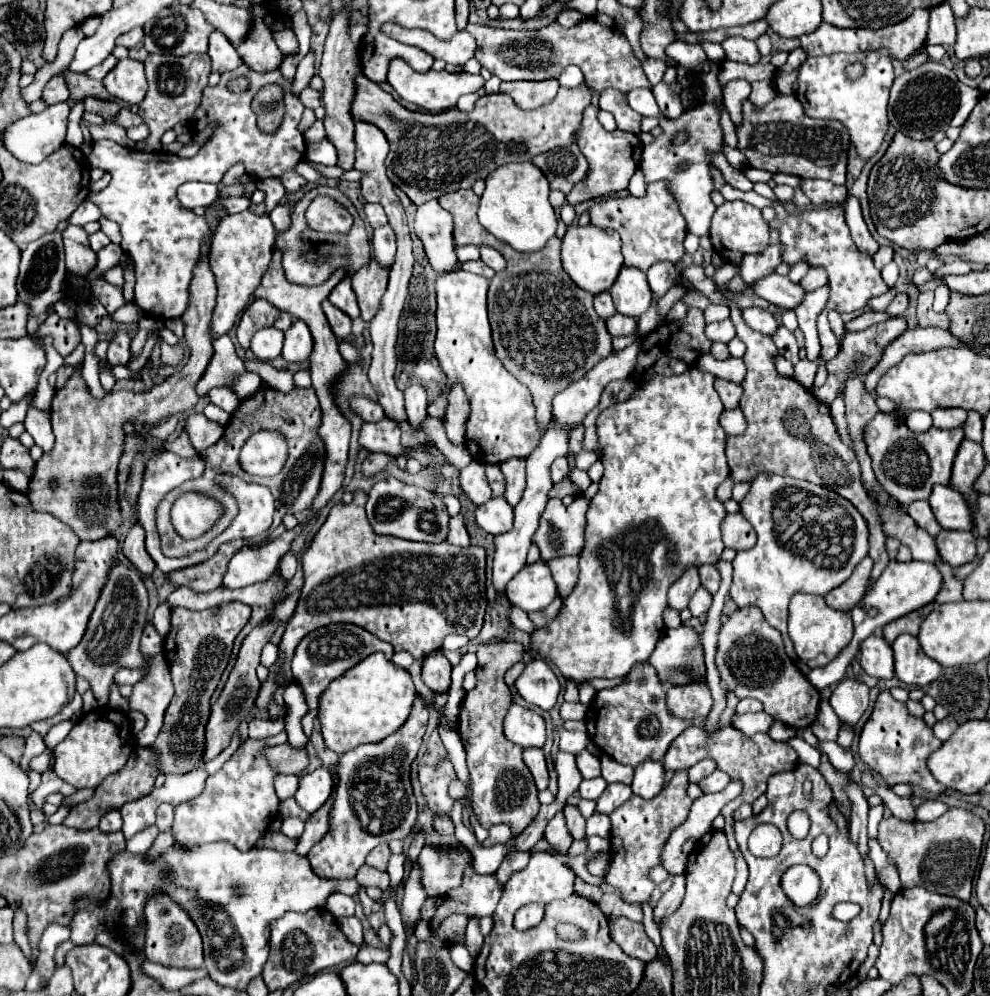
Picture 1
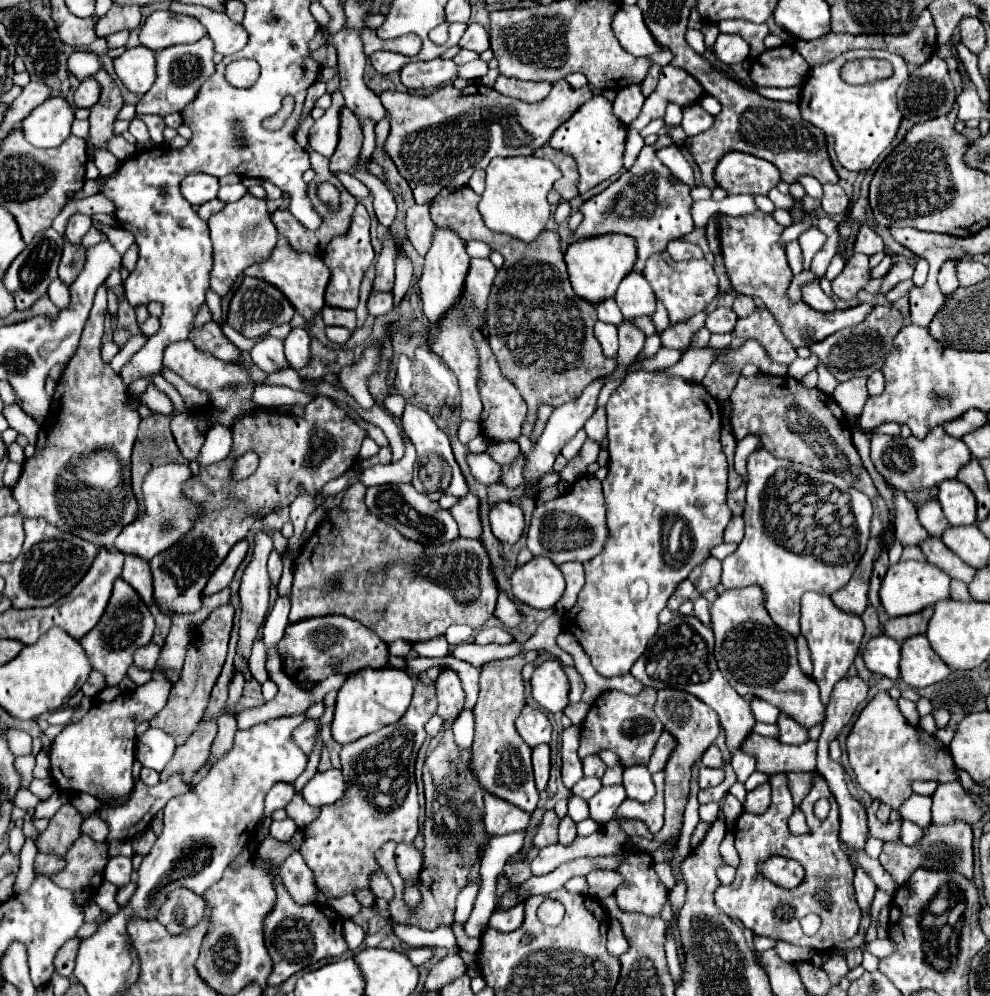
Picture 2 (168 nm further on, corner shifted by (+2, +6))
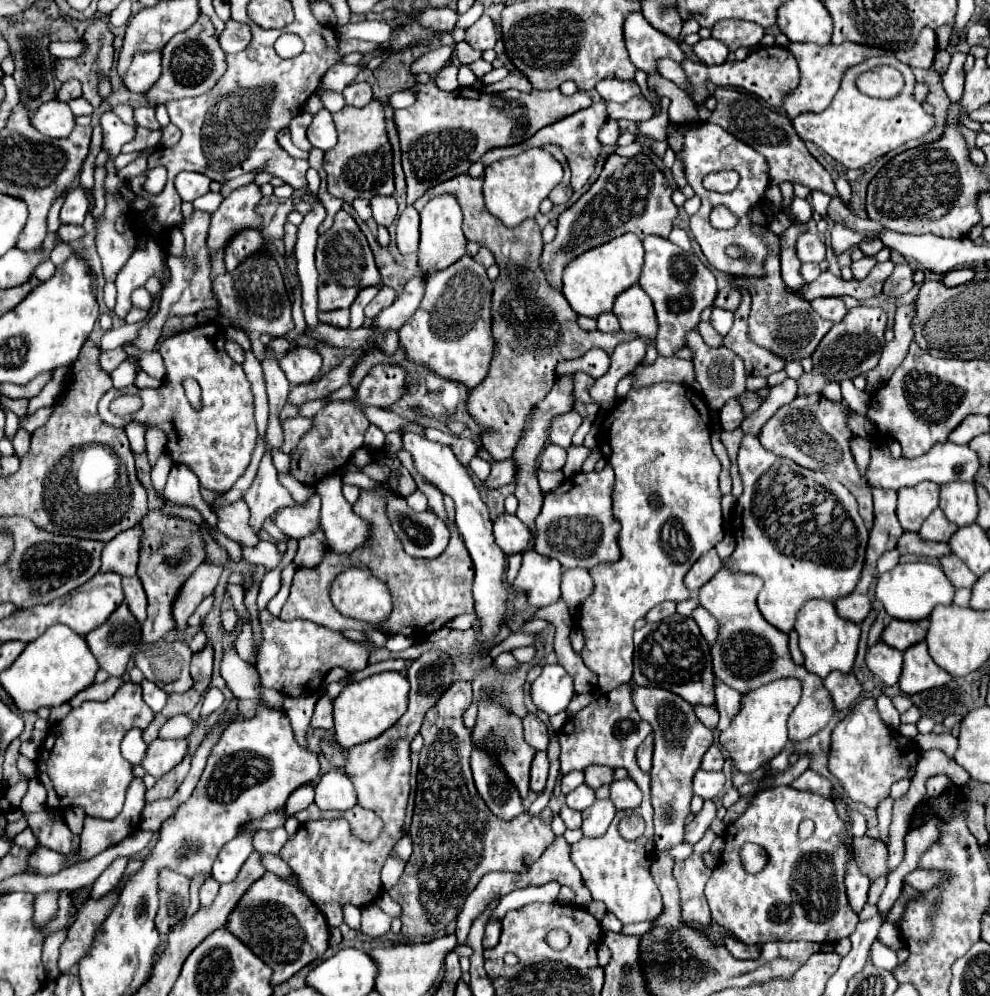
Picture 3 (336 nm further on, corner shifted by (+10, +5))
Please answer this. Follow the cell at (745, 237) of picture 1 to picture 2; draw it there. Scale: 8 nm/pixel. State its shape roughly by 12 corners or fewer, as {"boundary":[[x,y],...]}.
{"boundary":[[761,210],[721,216],[721,254],[739,294],[759,298],[787,340],[811,346],[861,324],[873,304],[817,312],[791,304],[777,244]]}

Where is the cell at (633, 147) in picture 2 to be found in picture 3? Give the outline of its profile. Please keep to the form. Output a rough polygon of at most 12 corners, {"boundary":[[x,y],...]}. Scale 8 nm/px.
{"boundary":[[607,119],[597,139],[603,145],[617,145],[621,135],[617,121]]}

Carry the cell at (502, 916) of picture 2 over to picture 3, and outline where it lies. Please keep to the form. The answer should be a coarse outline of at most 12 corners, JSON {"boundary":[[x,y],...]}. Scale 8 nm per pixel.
{"boundary":[[489,921],[485,927],[483,949],[497,945],[501,923]]}

